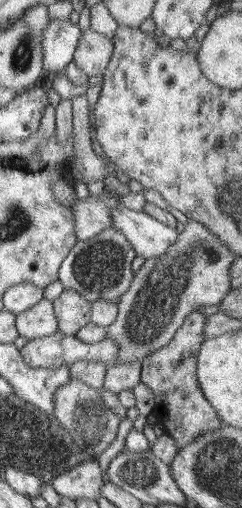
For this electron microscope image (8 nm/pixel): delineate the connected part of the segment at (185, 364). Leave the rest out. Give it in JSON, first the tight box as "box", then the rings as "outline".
{"box":[140,311,221,450],"outline":[[[191,311],[186,314],[182,325],[175,332],[175,335],[171,337],[169,343],[161,347],[161,349],[154,350],[140,364],[140,382],[148,386],[151,392],[153,392],[154,407],[151,414],[154,416],[155,422],[161,425],[163,432],[176,442],[178,450],[193,442],[198,434],[212,431],[221,425],[220,418],[217,416],[215,409],[203,396],[196,379],[196,356],[201,343],[205,340],[203,338],[203,325],[205,324],[206,317],[201,311]]]}

